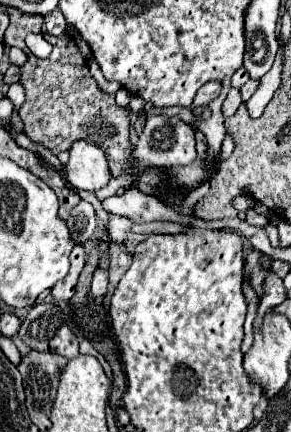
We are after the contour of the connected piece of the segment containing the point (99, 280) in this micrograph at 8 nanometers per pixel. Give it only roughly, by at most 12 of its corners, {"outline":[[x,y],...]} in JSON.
{"outline":[[97,269],[91,295],[103,297],[109,285],[107,271]]}

